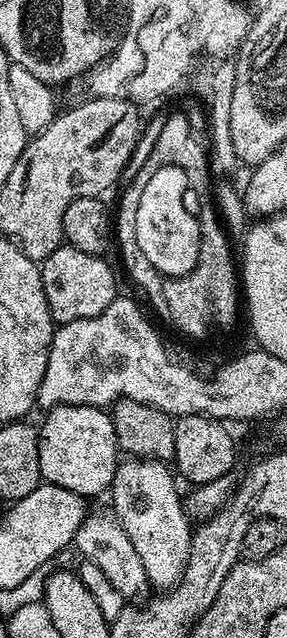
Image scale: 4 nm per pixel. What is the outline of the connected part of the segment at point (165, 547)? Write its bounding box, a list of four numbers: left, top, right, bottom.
[110,458,194,593]

